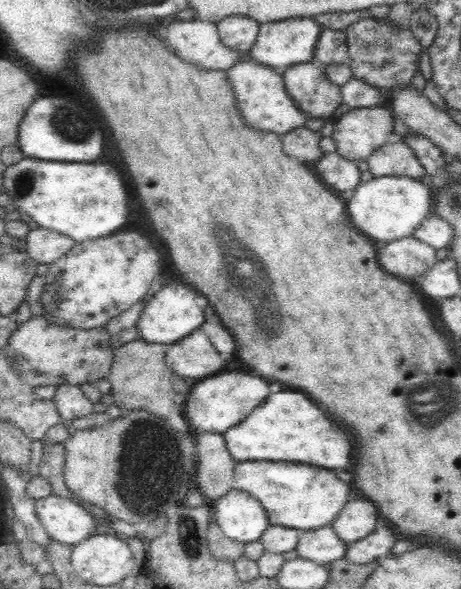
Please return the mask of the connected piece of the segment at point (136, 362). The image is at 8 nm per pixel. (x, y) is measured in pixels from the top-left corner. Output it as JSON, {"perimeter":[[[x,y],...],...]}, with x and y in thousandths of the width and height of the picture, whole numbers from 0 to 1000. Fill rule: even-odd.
{"perimeter":[[[308,574],[273,581],[247,593],[247,613],[234,633],[245,684],[269,699],[317,698],[360,711],[369,696],[397,703],[399,684],[414,655],[403,655],[401,643],[382,640],[360,620],[362,584],[325,584]]]}

